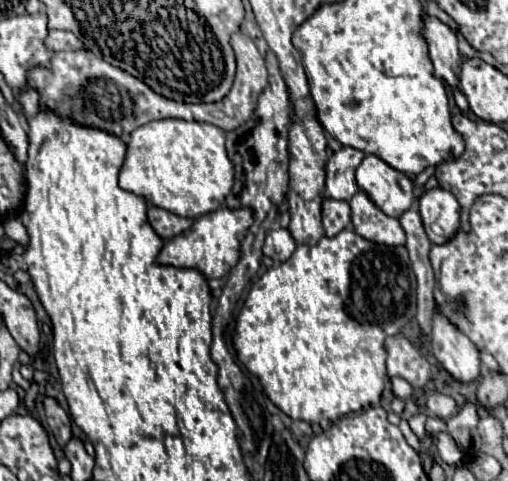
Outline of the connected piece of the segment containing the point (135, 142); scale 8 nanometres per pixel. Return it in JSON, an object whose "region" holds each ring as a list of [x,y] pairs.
{"region":[[[172,118],[148,122],[130,134],[130,140],[126,144],[126,160],[120,168],[120,178],[118,178],[120,188],[136,196],[144,196],[150,204],[164,208],[182,218],[198,218],[202,214],[220,210],[234,182],[234,168],[226,156],[224,140],[226,140],[226,132],[206,122],[186,122]]]}

